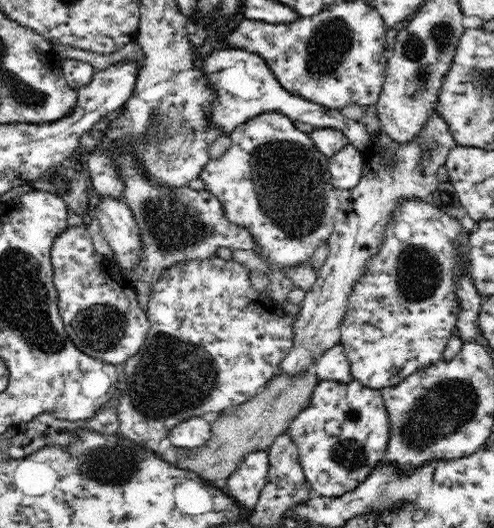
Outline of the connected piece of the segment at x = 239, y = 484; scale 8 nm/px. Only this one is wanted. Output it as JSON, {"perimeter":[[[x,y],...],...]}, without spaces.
{"perimeter":[[[268,451],[252,452],[239,464],[221,489],[242,507],[254,509],[269,475]]]}

